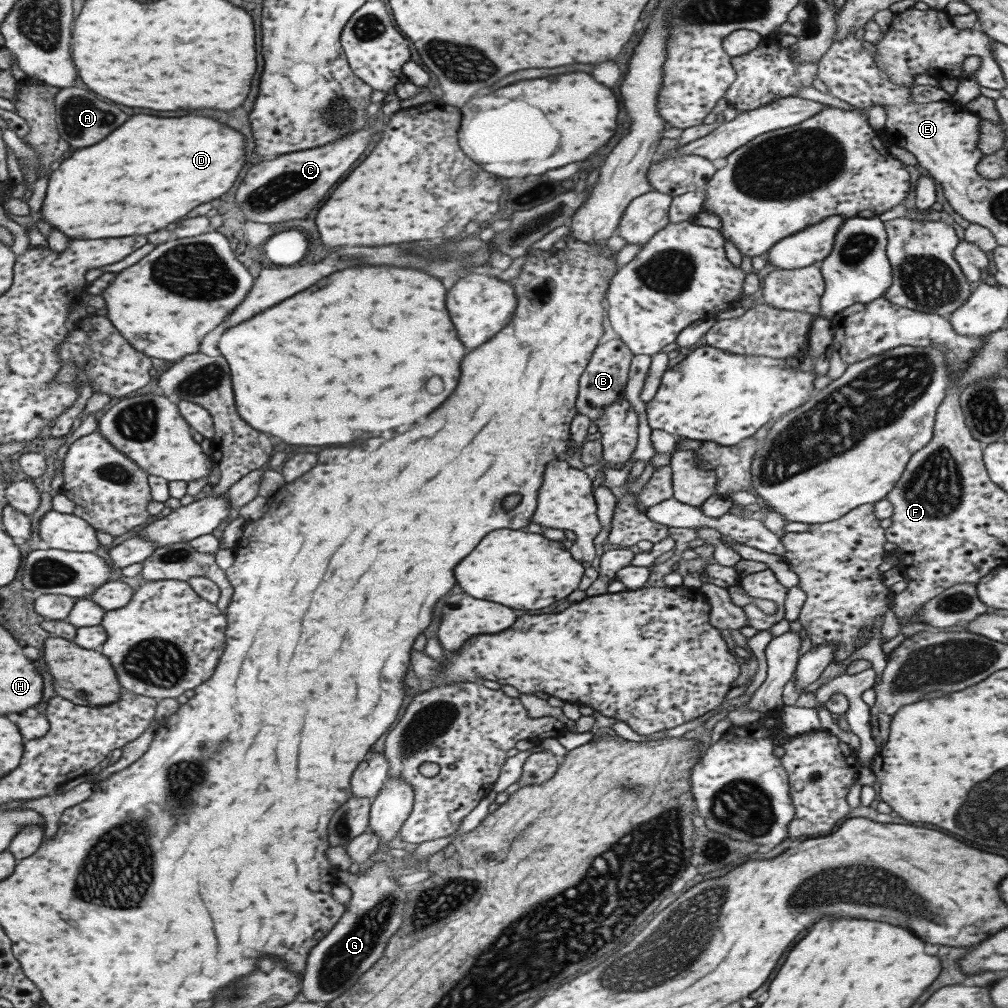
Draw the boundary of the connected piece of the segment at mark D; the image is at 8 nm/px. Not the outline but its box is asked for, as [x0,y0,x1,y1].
[43,116,245,240]

